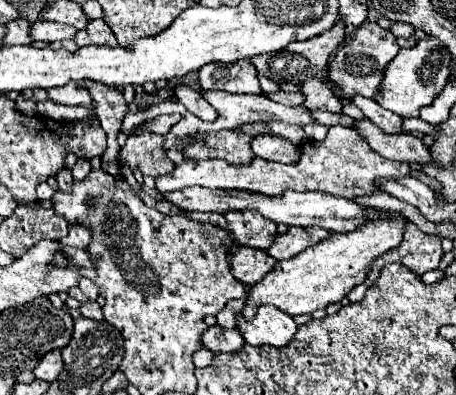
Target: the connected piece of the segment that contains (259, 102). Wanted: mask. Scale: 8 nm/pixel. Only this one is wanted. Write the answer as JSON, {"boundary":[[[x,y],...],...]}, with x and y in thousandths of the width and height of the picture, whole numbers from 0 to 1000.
{"boundary":[[[443,228],[443,248],[456,253],[478,284],[482,299],[474,309],[443,309],[430,299],[430,329],[425,334],[478,334],[478,329],[496,329],[496,324],[518,324],[526,314],[539,309],[592,309],[592,304],[618,304],[627,314],[645,314],[645,319],[671,319],[684,304],[680,284],[667,268],[649,268],[649,273],[632,273],[618,263],[605,263],[596,253],[588,253],[579,238],[570,243],[531,243],[531,238],[496,238],[496,233],[447,233]]]}

